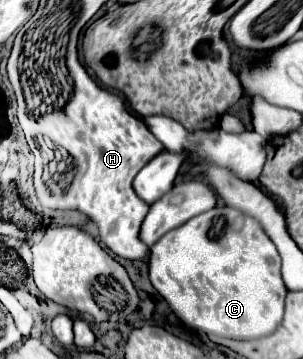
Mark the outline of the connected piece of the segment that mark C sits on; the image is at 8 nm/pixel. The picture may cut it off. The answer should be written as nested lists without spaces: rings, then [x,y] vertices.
[[[216,206],[204,214],[198,214],[194,216],[194,220],[188,220],[186,224],[182,224],[180,228],[176,230],[170,230],[166,236],[162,236],[162,240],[158,240],[152,248],[150,248],[150,257],[148,259],[149,279],[152,282],[152,286],[158,290],[158,294],[168,302],[170,310],[192,330],[198,330],[198,332],[206,332],[208,336],[214,334],[214,336],[224,336],[224,338],[234,338],[234,340],[254,340],[254,338],[262,338],[262,336],[268,336],[270,332],[274,332],[278,328],[278,324],[282,322],[282,314],[284,314],[284,298],[286,298],[286,286],[282,282],[282,276],[280,276],[280,256],[278,256],[278,250],[274,248],[274,244],[268,240],[266,232],[262,230],[262,226],[242,214],[240,210],[234,210],[234,208],[226,208],[226,206]]]

